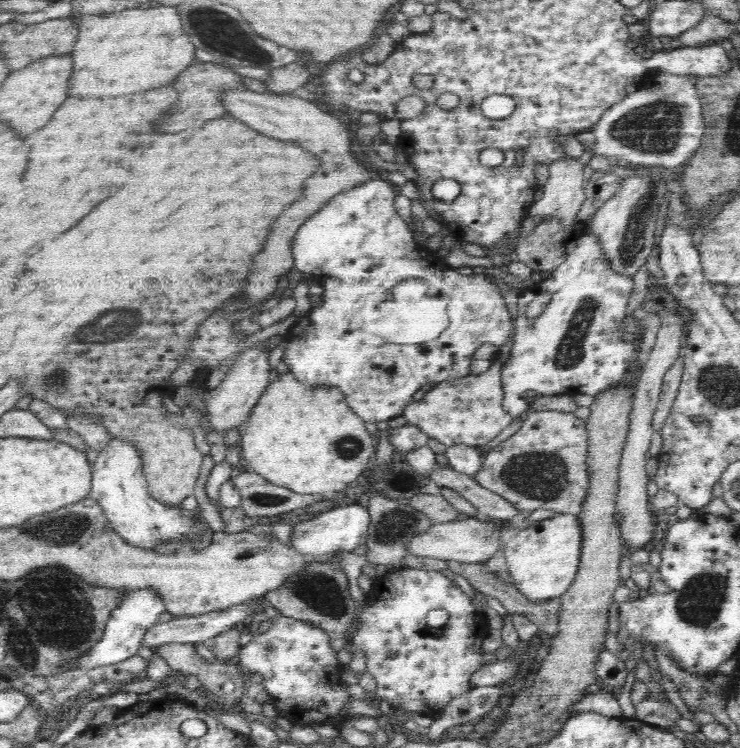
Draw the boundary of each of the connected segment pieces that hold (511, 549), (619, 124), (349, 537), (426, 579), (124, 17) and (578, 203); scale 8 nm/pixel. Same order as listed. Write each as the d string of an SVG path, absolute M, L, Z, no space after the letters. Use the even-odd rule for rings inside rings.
M557 513L554 518L531 523L504 548L506 567L514 587L534 603L560 598L574 583L581 560L582 540L583 529L578 516Z
M654 70L644 75L644 84L627 96L614 107L602 114L598 124L592 128L595 142L590 148L593 155L604 156L606 159L615 158L619 164L630 167L660 167L663 170L684 168L686 162L698 150L704 135L704 117L701 103L694 84L686 76L672 75L670 73Z
M357 500L354 503L324 512L318 518L298 522L294 526L291 546L300 556L308 556L311 561L314 561L314 557L321 555L350 552L360 544L365 544L371 524L370 520L365 500Z
M399 567L390 574L386 574L382 577L376 577L374 583L371 586L371 590L368 593L368 600L359 607L357 621L351 630L348 647L350 648L352 654L357 652L364 653L364 655L366 655L368 658L368 660L366 660L366 673L372 675L374 680L376 680L376 692L378 696L384 700L389 700L389 702L392 702L392 707L396 706L396 709L409 710L410 712L428 712L428 714L432 714L434 710L443 709L446 704L448 704L451 700L454 700L456 696L460 696L461 694L468 692L471 689L471 676L474 674L474 672L478 671L480 668L483 668L484 665L482 665L482 660L484 658L488 661L491 659L496 661L494 655L481 654L481 646L484 637L477 637L477 634L480 633L480 624L484 624L484 617L479 611L479 608L474 607L468 596L466 596L466 594L464 594L464 592L462 592L462 590L456 586L456 582L453 583L452 580L448 579L442 572L435 570L433 571L428 567L422 569ZM434 608L444 608L444 610L448 610L448 613L450 613L450 630L430 630L428 628L428 624L426 624L426 616L428 616L428 612L430 612L430 610L434 610Z
M160 4L158 7L150 6L147 9L136 7L102 15L81 14L73 10L73 16L80 17L80 21L78 40L71 53L74 70L70 76L68 96L104 98L104 96L124 96L124 94L136 94L136 92L168 86L196 58L196 47L186 38L175 6Z
M568 156L549 164L549 178L543 186L542 198L530 207L527 219L534 216L557 218L564 228L572 228L585 200L584 164Z

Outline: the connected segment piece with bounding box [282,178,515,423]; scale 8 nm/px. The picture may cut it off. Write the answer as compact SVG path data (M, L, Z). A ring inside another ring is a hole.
M374 178L334 196L334 202L326 204L322 212L310 216L306 224L302 224L292 248L294 275L308 277L319 283L323 287L323 297L320 305L313 306L306 316L298 319L286 332L284 337L287 346L282 360L288 364L289 372L302 383L338 387L347 405L360 418L376 423L403 416L405 408L413 402L412 396L425 384L468 375L474 352L482 344L489 342L500 347L515 332L512 315L495 280L477 272L461 275L447 265L437 252L430 251L413 239L408 225L394 207L394 198L399 191L399 187L391 182ZM406 279L428 282L428 294L421 299L422 302L398 304L396 299L390 297L392 287ZM386 298L390 298L390 308L394 312L386 312L384 316L382 312ZM402 320L406 324L414 324L414 328L420 328L414 330L414 334L424 338L408 338L408 330L402 328L412 326L402 326Z

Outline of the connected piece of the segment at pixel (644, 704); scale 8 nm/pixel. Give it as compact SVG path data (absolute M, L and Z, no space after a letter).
M651 696L634 705L635 718L653 725L660 730L672 732L676 720L681 717L678 709L670 701L660 701Z

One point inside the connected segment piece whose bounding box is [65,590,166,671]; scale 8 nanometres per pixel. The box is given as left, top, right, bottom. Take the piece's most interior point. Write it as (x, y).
(128, 624)

